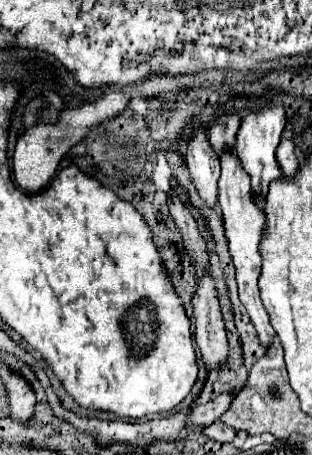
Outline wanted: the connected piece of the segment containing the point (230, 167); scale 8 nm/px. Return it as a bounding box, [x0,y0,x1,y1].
[218,152,274,348]

